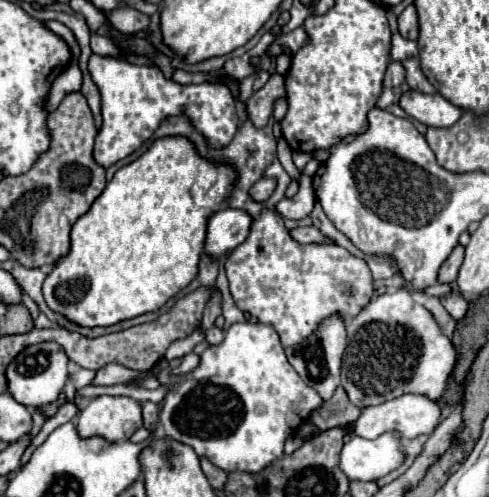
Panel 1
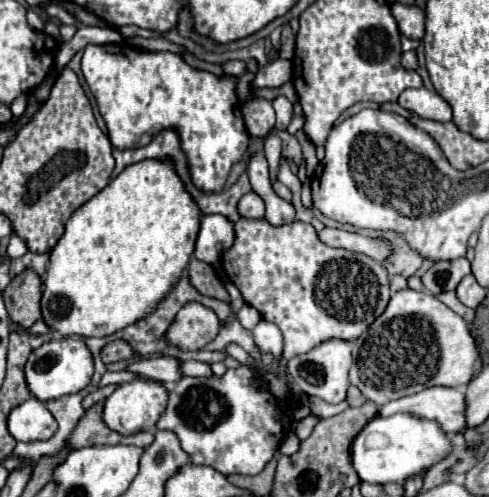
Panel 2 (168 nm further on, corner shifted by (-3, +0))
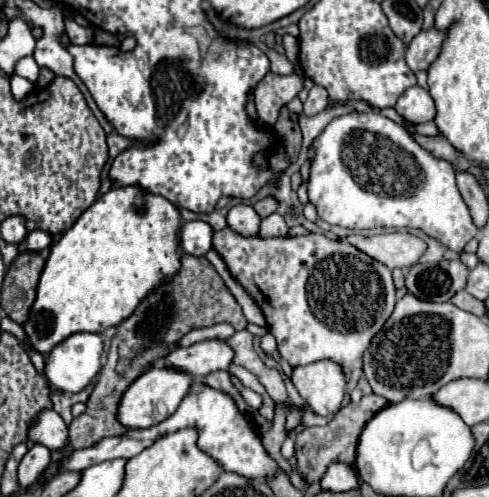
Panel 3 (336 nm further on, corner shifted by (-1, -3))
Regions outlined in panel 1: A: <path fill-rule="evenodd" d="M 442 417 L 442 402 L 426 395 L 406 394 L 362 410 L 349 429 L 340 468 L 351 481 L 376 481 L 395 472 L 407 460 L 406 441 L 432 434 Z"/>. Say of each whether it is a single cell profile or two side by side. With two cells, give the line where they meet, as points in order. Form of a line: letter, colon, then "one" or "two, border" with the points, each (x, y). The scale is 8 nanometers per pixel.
A: two, border (350, 434), (375, 438), (388, 429), (396, 429), (406, 440)

